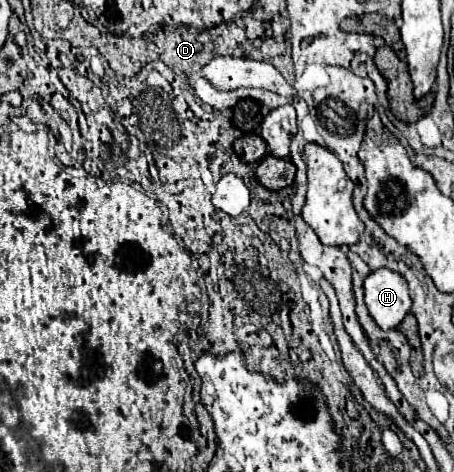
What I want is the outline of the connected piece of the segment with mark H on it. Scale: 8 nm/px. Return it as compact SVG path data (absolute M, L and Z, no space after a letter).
M388 268L374 270L366 276L364 302L370 316L382 330L396 328L412 306L406 280Z

